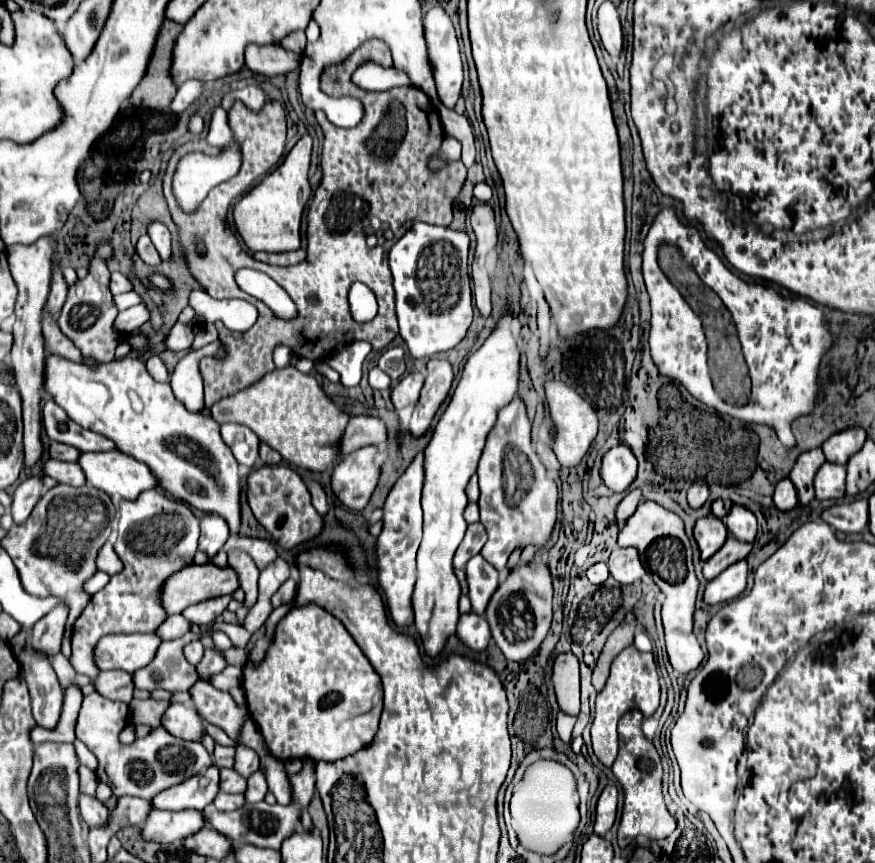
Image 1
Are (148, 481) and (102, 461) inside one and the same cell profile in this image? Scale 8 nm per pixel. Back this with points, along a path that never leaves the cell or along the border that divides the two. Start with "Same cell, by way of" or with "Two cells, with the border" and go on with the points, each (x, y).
Same cell, by way of (135, 483), (108, 477)

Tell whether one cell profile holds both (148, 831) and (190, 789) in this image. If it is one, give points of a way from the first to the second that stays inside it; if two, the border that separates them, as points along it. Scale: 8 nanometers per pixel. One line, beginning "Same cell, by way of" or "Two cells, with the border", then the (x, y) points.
Two cells, with the border (154, 809), (170, 811), (181, 811), (191, 809), (204, 811)

